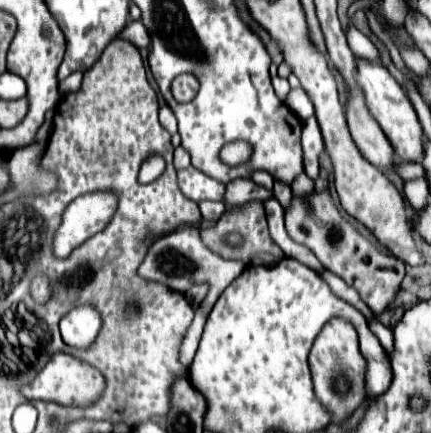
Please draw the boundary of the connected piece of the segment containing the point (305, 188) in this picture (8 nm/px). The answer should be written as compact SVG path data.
M302 173L300 177L296 177L292 181L292 193L294 195L308 195L312 191L314 191L314 183L312 183L312 179L306 173Z

